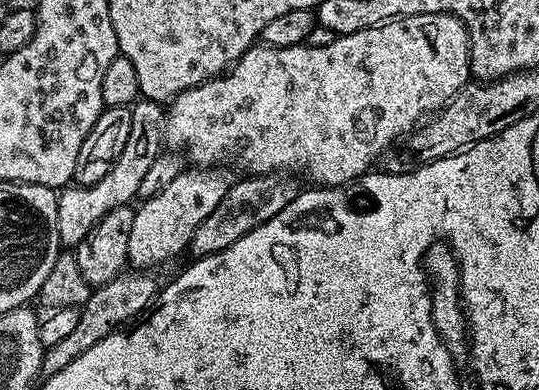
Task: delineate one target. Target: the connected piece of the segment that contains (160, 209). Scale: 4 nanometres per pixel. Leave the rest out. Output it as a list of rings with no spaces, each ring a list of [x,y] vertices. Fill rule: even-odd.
[[[219,166],[185,170],[177,174],[177,178],[173,178],[173,182],[161,190],[161,194],[153,194],[153,198],[142,201],[135,208],[127,255],[127,263],[132,269],[155,270],[151,268],[188,251],[193,234],[197,234],[197,226],[201,226],[201,222],[205,222],[205,218],[217,210],[217,202],[225,198],[232,186],[232,177],[227,177],[223,171]]]

